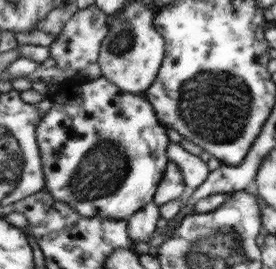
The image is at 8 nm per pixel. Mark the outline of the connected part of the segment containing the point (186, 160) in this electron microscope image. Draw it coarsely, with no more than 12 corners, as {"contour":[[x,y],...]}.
{"contour":[[177,142],[166,158],[180,169],[187,192],[204,182],[206,163]]}

